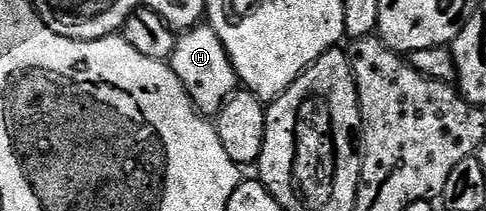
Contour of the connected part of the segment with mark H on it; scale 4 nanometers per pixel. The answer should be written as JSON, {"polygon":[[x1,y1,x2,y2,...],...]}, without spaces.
{"polygon":[[203,22,181,33,175,39,174,52,168,63,176,78,180,78,190,101,207,118,217,117,218,111,225,106,231,94,239,91,240,81,229,54,224,50,224,42,220,42,220,34,216,34,209,23]]}

